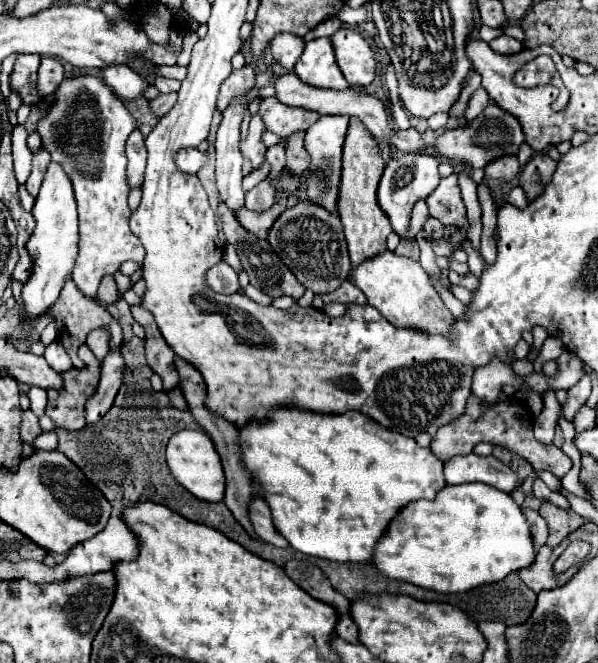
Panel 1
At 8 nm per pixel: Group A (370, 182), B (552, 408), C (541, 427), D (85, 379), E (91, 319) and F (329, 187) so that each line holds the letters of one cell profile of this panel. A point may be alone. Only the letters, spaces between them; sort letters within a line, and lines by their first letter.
A
B C
D
E
F

